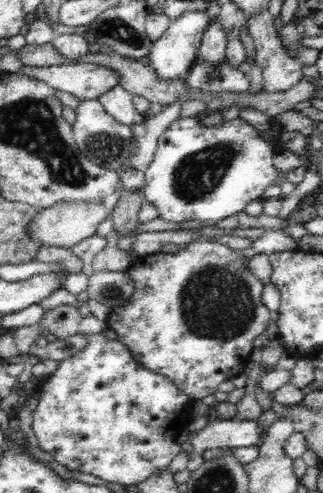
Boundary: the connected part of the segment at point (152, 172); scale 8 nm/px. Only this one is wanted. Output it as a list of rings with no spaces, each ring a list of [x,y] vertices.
[[[178,117],[177,120],[158,138],[150,164],[144,168],[145,182],[143,193],[146,200],[157,210],[157,214],[166,222],[206,222],[216,224],[224,218],[230,218],[244,211],[245,206],[264,194],[267,186],[286,180],[287,172],[278,172],[272,165],[272,156],[280,150],[276,139],[260,135],[252,125],[242,118],[224,122],[220,127],[208,128],[200,125],[200,119]]]

